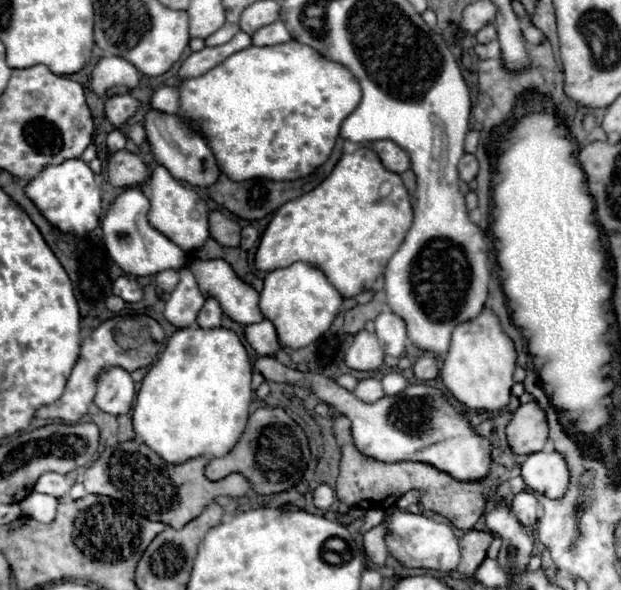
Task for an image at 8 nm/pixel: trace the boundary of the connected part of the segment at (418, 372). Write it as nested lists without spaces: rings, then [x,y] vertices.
[[[423,354],[421,358],[417,358],[417,362],[413,364],[413,372],[419,380],[433,380],[439,374],[435,358],[429,354]]]

